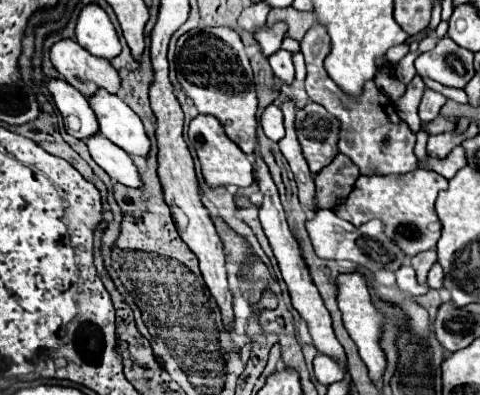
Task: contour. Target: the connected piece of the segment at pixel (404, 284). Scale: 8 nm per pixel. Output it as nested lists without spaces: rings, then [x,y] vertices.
[[[405,263],[405,267],[399,267],[399,271],[395,271],[397,275],[397,287],[405,293],[411,293],[411,295],[421,295],[427,291],[425,285],[419,285],[417,279],[415,279],[415,271],[411,265]]]

